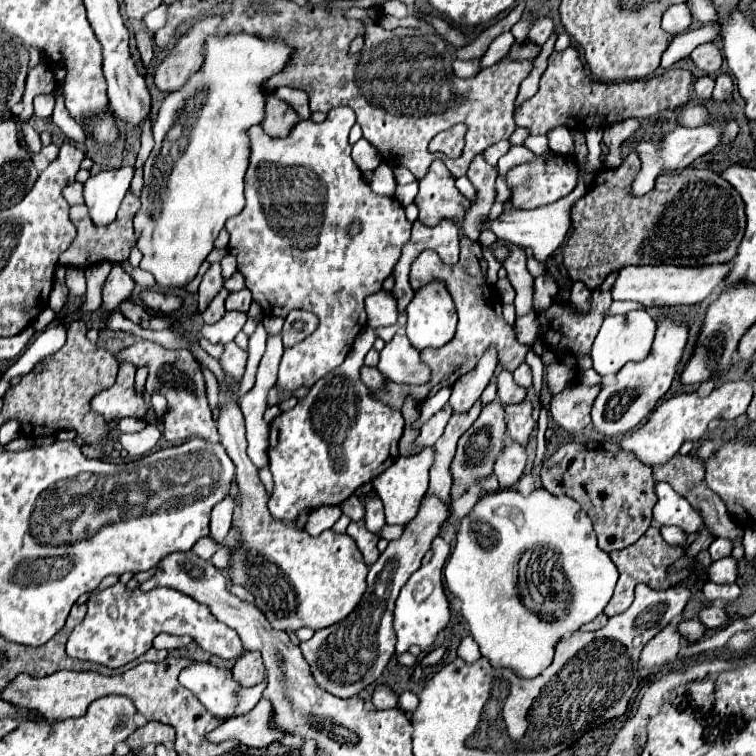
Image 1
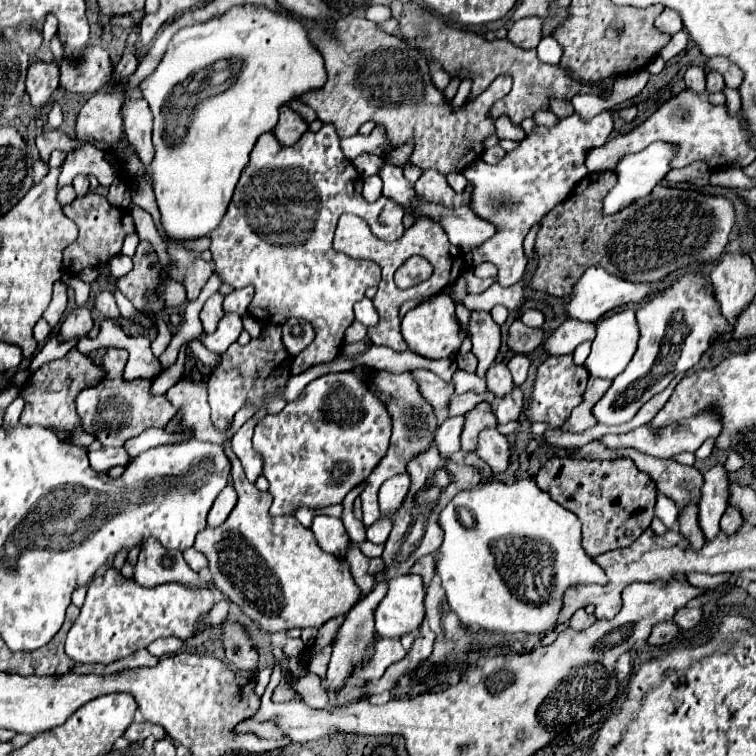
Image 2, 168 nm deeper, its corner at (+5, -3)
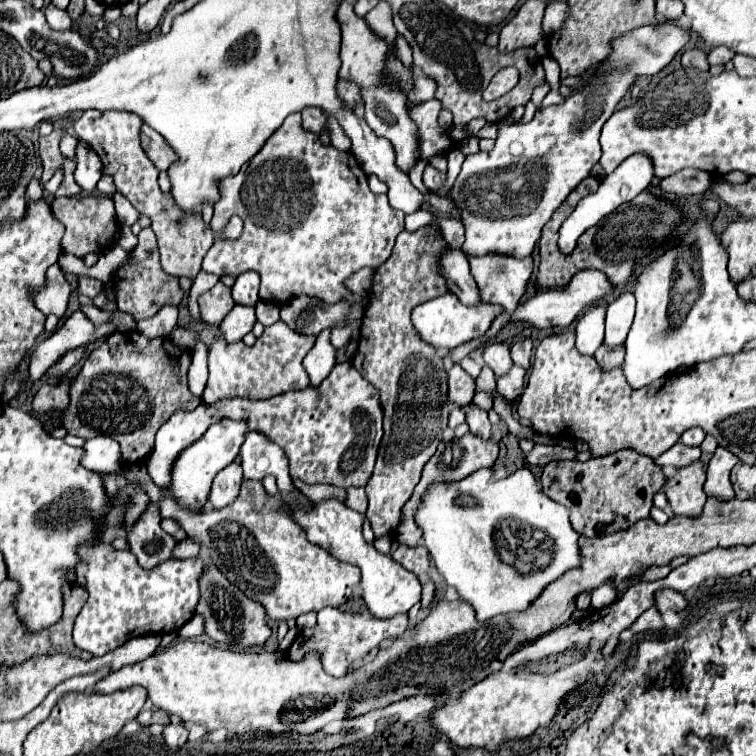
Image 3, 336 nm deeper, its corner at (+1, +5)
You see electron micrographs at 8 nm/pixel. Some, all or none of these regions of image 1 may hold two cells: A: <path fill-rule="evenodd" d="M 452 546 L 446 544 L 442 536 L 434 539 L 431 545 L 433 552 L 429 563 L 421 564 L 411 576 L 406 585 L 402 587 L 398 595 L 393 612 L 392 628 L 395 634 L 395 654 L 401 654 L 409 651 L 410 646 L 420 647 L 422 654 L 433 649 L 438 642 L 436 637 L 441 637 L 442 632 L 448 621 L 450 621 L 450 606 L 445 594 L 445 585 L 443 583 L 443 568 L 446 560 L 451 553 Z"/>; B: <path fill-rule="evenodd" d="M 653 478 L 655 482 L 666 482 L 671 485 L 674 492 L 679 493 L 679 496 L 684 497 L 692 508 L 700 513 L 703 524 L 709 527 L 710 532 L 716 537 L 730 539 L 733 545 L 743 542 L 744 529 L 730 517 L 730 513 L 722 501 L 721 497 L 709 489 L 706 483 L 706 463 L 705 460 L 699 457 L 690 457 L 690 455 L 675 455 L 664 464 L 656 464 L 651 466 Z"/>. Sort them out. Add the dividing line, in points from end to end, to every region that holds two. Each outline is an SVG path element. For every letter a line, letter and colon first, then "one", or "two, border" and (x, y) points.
A: one
B: one

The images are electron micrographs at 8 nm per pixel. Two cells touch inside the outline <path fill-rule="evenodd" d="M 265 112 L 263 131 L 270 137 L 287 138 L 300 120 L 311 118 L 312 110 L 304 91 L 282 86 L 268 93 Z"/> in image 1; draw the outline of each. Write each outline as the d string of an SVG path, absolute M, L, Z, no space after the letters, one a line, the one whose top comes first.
M278 87L272 92L278 99L283 100L285 103L290 104L296 110L301 120L308 120L311 118L312 110L309 106L308 95L300 89L291 89L290 87Z
M268 93L265 112L265 121L261 127L270 137L289 137L291 129L301 120L290 104L278 99L273 93Z

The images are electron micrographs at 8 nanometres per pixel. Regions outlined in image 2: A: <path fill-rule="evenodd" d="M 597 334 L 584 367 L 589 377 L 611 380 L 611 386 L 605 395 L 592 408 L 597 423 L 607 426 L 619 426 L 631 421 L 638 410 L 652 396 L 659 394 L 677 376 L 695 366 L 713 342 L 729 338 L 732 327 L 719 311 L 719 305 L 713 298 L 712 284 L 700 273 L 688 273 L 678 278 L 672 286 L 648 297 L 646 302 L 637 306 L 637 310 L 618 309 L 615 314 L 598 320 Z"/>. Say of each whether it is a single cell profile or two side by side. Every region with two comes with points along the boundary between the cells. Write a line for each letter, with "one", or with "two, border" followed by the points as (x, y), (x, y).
A: two, border (636, 311), (635, 317), (639, 330), (636, 350), (628, 364), (612, 381)

